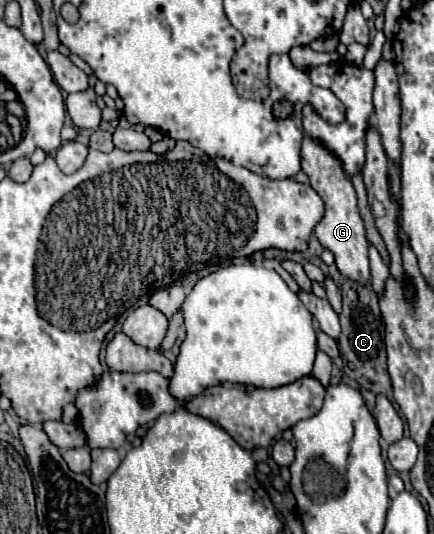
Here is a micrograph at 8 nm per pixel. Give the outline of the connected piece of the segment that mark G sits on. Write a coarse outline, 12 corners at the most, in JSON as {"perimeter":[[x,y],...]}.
{"perimeter":[[304,136],[302,170],[326,204],[316,236],[344,278],[370,282],[368,240],[340,160]]}

